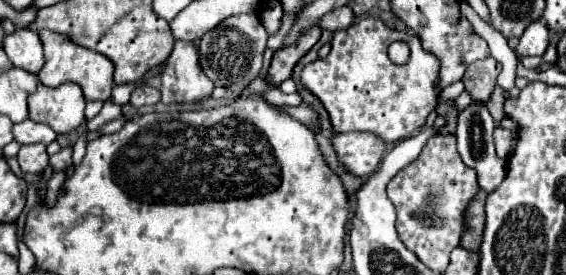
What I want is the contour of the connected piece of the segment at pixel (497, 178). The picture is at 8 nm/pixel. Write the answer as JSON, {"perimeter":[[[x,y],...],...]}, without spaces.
{"perimeter":[[[471,103],[457,119],[457,129],[455,129],[455,137],[457,137],[457,151],[463,159],[463,163],[471,169],[477,171],[477,179],[479,179],[479,187],[487,193],[493,193],[505,179],[507,173],[507,163],[503,159],[499,159],[495,155],[495,145],[493,145],[493,129],[495,129],[495,121],[489,115],[487,107],[481,103]]]}

